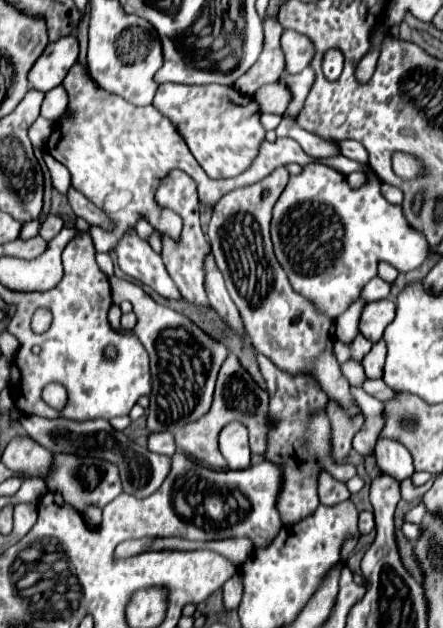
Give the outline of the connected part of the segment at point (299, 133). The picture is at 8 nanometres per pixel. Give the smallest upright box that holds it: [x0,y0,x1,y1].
[293,125,341,157]

